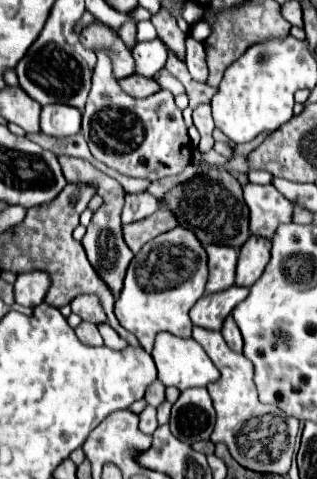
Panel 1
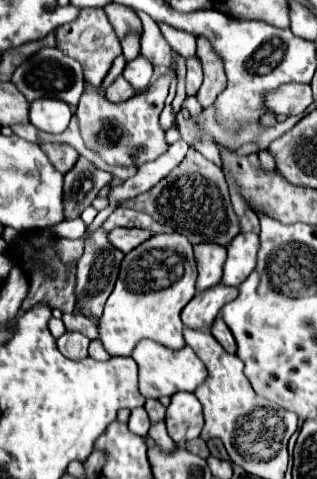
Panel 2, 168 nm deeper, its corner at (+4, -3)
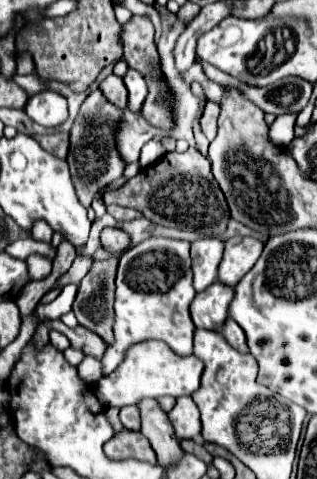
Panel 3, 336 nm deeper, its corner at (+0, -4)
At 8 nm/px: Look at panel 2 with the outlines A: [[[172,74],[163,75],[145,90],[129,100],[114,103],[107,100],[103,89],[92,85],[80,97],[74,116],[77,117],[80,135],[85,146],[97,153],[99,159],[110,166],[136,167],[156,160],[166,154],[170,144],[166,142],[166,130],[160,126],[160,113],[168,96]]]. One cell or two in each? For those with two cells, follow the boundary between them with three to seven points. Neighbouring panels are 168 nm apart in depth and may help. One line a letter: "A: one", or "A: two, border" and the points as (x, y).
A: one

